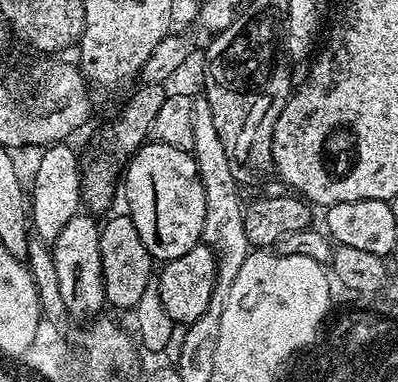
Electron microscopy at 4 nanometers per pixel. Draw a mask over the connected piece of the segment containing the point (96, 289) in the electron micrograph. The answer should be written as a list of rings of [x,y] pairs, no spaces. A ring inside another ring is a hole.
[[[78,213],[67,221],[66,227],[59,232],[51,244],[55,261],[56,275],[62,299],[74,320],[92,320],[100,316],[107,307],[104,291],[103,260],[100,256],[101,227],[89,213]]]

